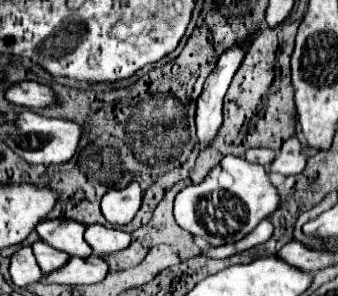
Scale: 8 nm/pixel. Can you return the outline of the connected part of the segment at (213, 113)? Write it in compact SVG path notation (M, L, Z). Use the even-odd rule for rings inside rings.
M233 45L227 53L221 55L217 67L207 77L203 93L197 99L199 145L209 147L213 137L217 137L217 129L221 129L221 121L223 121L223 97L245 53L247 49L243 49L243 45Z

